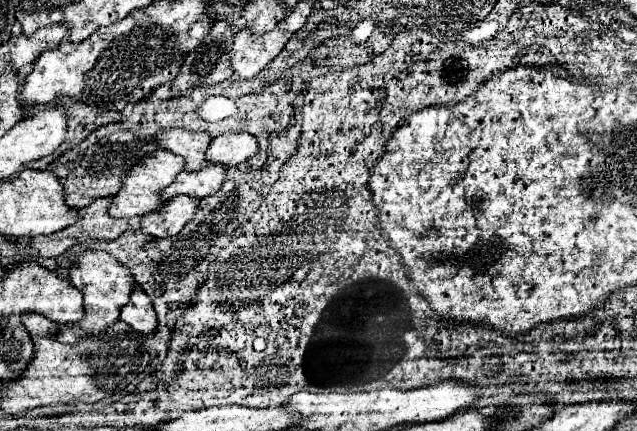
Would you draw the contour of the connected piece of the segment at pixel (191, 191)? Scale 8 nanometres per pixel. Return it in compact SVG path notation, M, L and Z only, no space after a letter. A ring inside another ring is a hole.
M221 164L205 166L201 172L183 170L177 174L177 180L173 184L169 184L167 188L159 192L159 196L161 200L171 200L173 196L179 196L179 194L193 196L193 198L205 198L221 188L225 172L227 168Z

